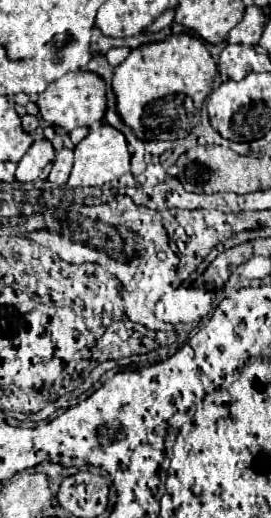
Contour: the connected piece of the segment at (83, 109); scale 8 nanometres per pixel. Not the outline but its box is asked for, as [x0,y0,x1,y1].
[37,71,107,133]

